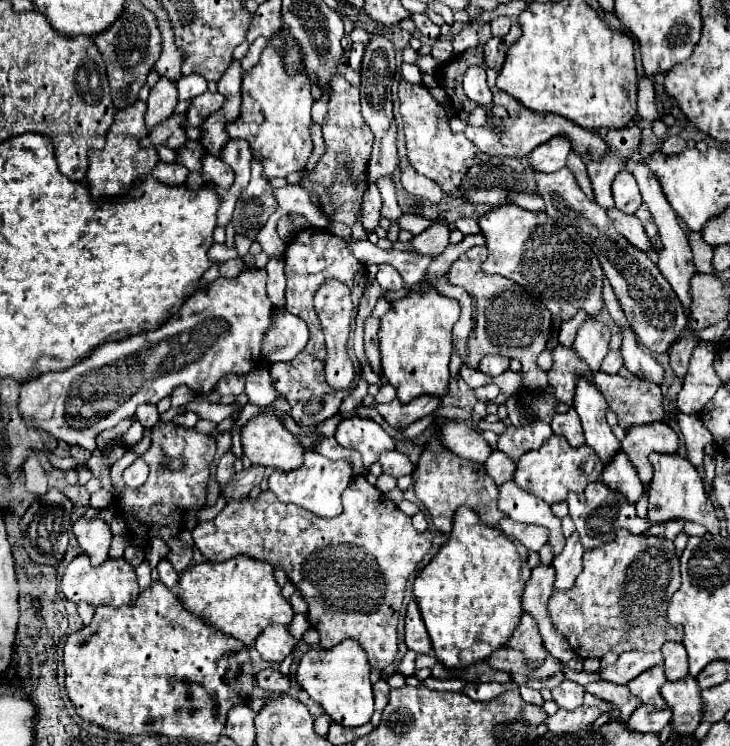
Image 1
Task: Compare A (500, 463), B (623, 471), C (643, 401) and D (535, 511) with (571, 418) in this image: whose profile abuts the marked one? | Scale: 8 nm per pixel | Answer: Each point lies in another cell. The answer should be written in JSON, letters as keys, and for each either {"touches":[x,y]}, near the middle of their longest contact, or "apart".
{"A":"apart","B":"apart","C":"apart","D":"apart"}

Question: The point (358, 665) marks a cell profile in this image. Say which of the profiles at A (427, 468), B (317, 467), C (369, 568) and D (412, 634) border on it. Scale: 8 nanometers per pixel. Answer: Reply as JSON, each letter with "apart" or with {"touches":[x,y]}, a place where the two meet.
{"A":"apart","B":"apart","C":{"touches":[358,643]},"D":"apart"}

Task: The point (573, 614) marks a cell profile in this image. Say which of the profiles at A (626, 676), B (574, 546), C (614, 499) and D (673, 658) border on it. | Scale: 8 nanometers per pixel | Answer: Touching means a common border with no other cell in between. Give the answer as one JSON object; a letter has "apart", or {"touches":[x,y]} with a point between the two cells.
{"A":{"touches":[640,651]},"B":{"touches":[576,576]},"C":{"touches":[614,537]},"D":{"touches":[670,640]}}

